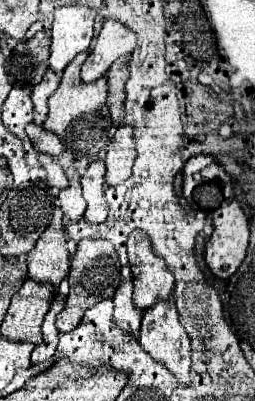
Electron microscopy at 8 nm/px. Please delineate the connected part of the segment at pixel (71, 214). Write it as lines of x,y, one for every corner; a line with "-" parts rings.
75,174
71,178
71,186
61,190
59,192
59,200
61,200
61,210
65,214
67,220
81,220
83,214
85,214
85,208
87,208
87,202
81,194
81,182
79,182
79,174

